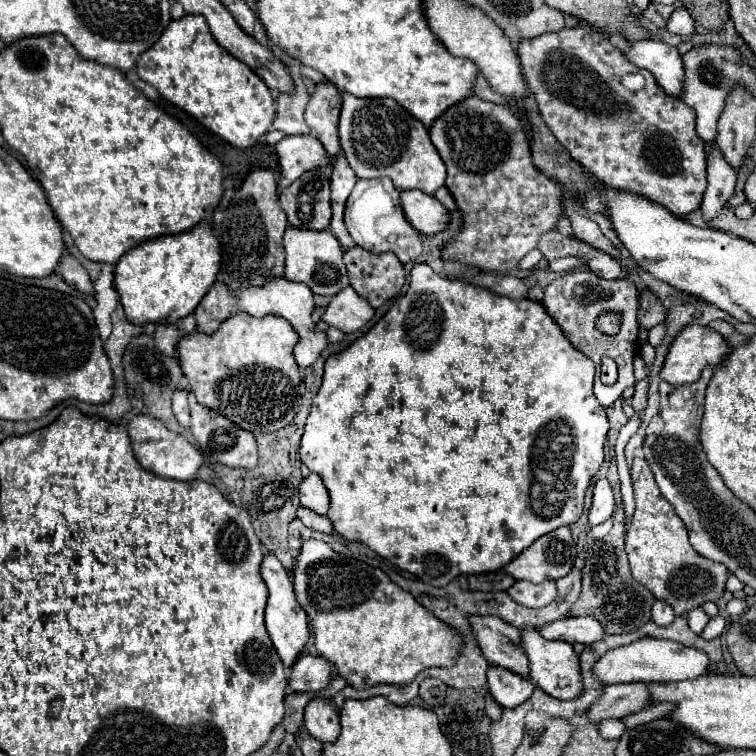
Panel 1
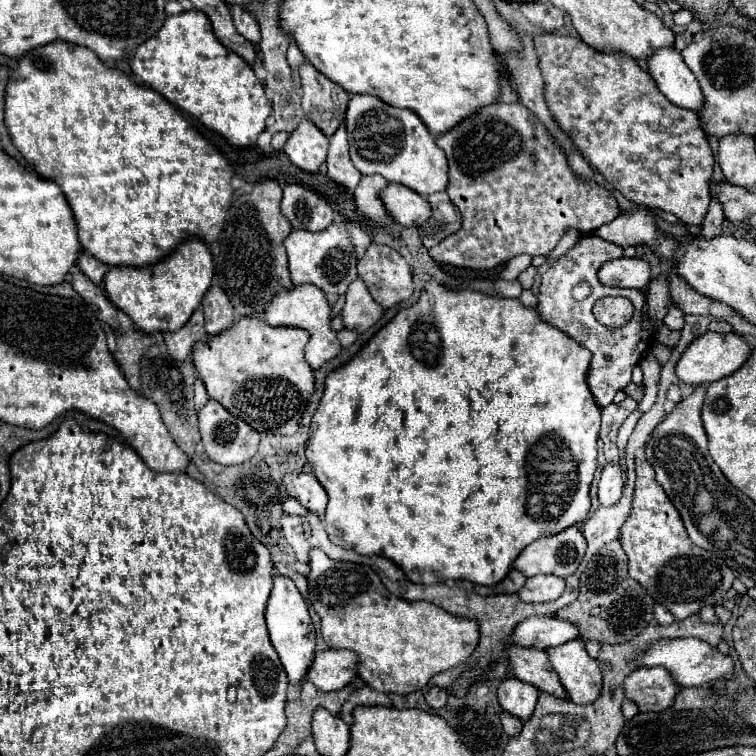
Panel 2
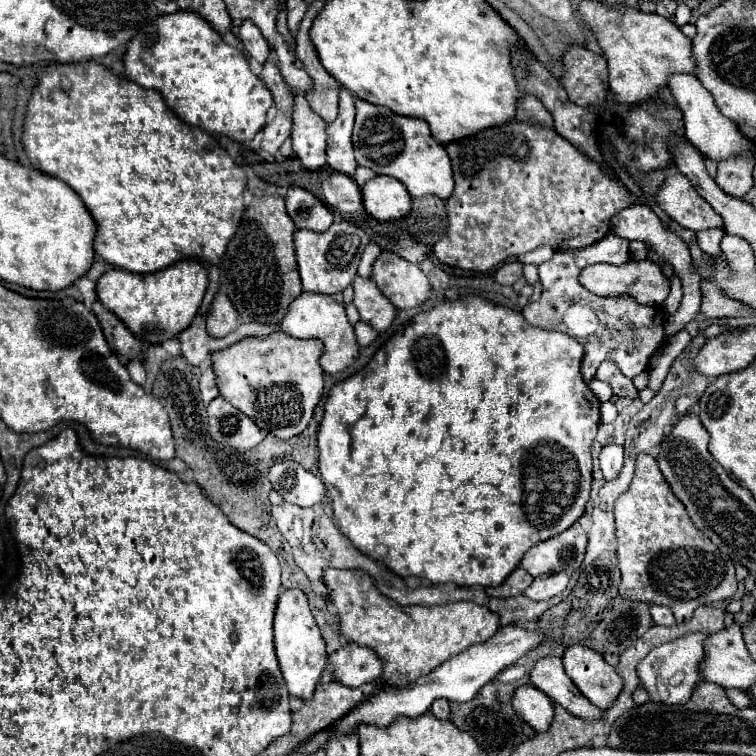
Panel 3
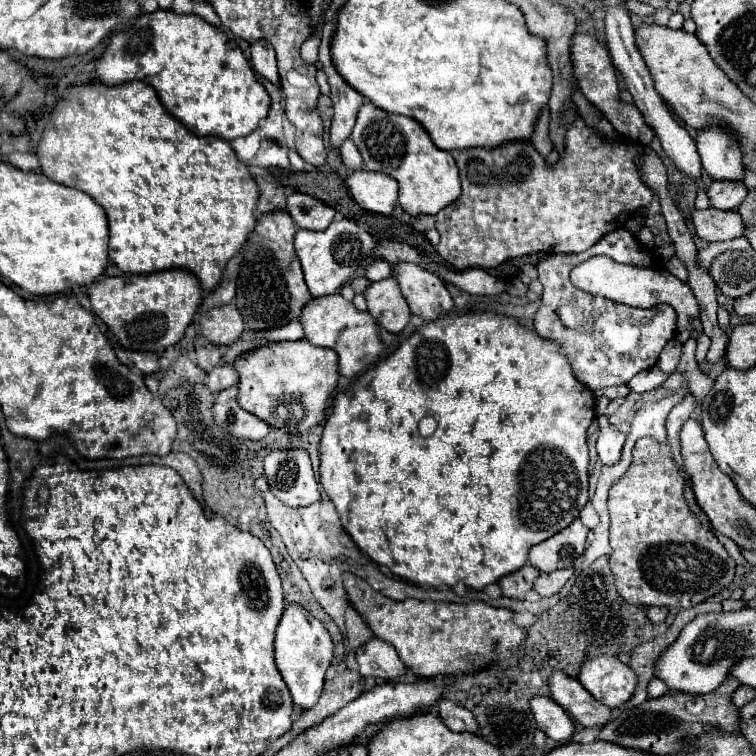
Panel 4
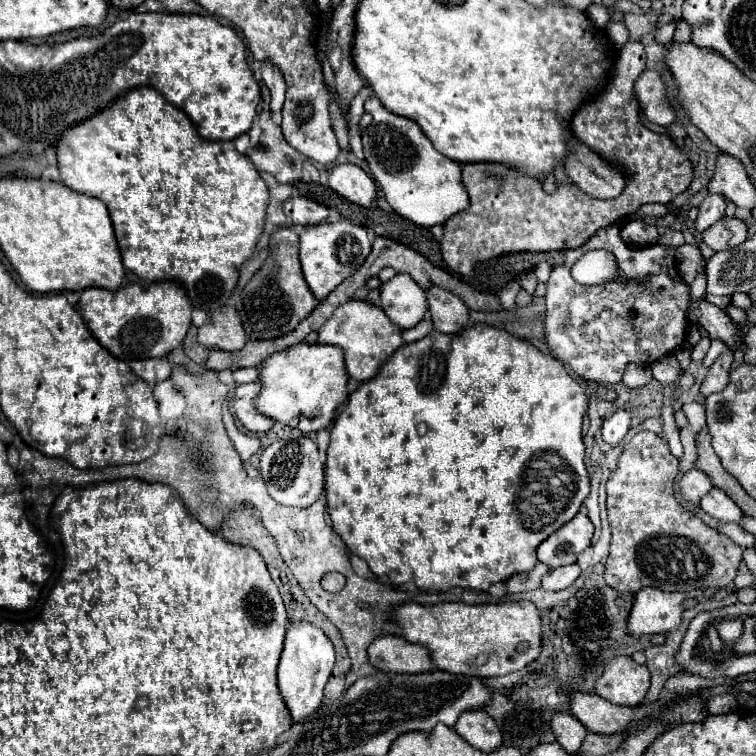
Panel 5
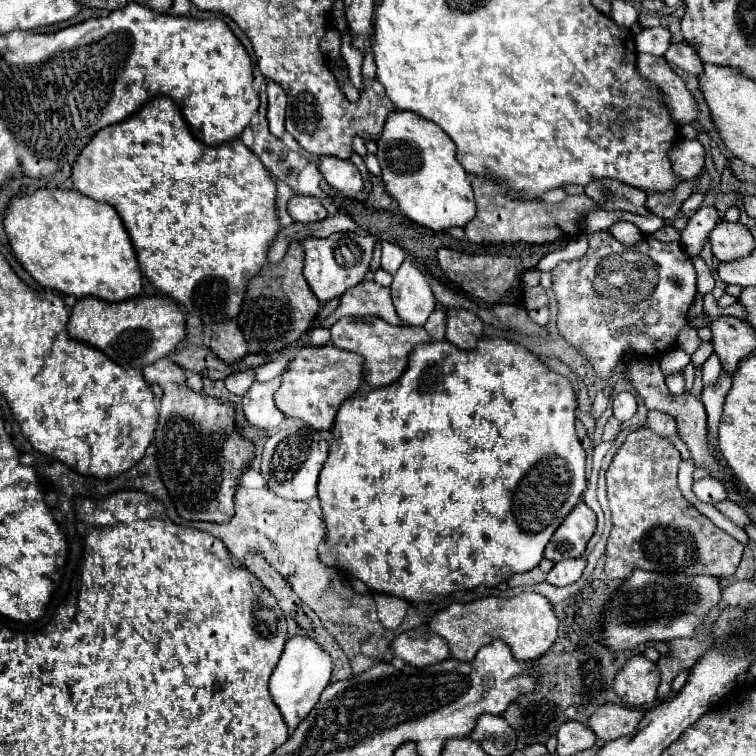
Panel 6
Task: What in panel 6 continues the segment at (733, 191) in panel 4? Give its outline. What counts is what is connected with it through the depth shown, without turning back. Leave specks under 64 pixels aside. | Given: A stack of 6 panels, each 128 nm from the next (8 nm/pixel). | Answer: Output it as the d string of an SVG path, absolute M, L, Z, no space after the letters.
M702 206L688 218L686 228L680 232L680 246L688 256L700 256L708 234L718 224L718 218L718 210L712 206Z

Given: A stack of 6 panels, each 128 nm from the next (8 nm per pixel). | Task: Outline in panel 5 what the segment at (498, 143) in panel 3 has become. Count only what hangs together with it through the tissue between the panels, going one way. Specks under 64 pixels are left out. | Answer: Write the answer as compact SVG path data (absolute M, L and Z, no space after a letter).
M628 40L618 52L618 62L604 96L586 102L572 120L572 130L580 142L584 142L600 158L618 164L630 174L630 180L618 198L596 200L574 184L558 184L556 194L546 194L540 180L528 178L526 174L502 164L478 162L462 166L462 180L470 196L470 208L452 220L446 220L442 236L442 256L444 260L448 258L456 264L458 274L466 274L468 268L474 268L474 264L486 262L500 254L580 248L594 232L624 220L642 204L668 204L686 192L694 176L690 156L680 150L670 136L648 130L638 116L638 104L632 96L632 82L644 68L644 44L640 40Z

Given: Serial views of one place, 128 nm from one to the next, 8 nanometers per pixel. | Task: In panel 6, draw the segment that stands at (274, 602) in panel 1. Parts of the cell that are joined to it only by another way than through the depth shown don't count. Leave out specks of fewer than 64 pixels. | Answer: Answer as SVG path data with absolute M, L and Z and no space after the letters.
M306 636L288 638L280 662L270 676L270 696L278 706L290 732L316 706L316 700L320 698L322 690L330 684L330 672L332 672L332 658L328 658L326 652L314 640L308 640Z

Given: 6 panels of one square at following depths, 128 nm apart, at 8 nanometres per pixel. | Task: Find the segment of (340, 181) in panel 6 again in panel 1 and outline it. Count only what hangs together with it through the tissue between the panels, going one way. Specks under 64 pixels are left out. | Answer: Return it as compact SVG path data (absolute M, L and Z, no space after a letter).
M404 190L400 192L400 206L404 208L404 216L422 234L438 234L448 226L448 212L444 206L424 192Z

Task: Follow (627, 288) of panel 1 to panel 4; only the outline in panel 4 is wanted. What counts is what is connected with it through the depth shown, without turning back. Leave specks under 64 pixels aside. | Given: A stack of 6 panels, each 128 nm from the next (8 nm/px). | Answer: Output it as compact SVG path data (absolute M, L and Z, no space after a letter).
M623 227L608 232L582 254L552 254L538 264L538 278L544 284L544 292L542 304L534 316L536 332L560 346L560 352L568 358L576 380L586 384L590 390L626 384L638 372L652 368L658 362L662 348L674 338L676 330L676 312L668 304L642 310L578 290L568 278L570 270L596 254L606 254L622 264L657 268L656 254L644 246L640 248L638 240Z

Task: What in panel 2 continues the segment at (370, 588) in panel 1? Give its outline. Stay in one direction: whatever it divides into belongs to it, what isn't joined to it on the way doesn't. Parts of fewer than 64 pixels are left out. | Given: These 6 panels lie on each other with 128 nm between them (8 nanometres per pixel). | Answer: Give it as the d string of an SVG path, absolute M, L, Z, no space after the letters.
M318 548L310 552L310 576L308 576L308 592L314 610L322 618L322 638L332 648L348 648L358 654L360 660L360 678L378 692L394 692L394 694L410 694L416 690L424 690L428 680L434 674L446 672L454 666L464 664L470 654L476 650L480 640L478 622L472 618L454 616L436 608L434 604L424 602L406 602L398 596L390 594L380 582L378 574L370 566L336 562L324 556Z

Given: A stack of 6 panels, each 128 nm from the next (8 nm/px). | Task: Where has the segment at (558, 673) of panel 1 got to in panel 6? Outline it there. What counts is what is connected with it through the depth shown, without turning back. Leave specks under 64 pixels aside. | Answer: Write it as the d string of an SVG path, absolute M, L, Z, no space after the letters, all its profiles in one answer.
M632 656L620 674L616 676L616 692L630 706L642 706L656 702L656 692L660 686L660 670L656 662L644 656Z

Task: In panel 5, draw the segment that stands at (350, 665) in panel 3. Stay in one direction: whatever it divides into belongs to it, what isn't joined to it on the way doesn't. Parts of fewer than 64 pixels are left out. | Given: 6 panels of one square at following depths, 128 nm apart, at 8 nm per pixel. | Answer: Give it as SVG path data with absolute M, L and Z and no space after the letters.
M380 636L368 648L370 662L382 672L426 672L430 670L430 650L400 636Z

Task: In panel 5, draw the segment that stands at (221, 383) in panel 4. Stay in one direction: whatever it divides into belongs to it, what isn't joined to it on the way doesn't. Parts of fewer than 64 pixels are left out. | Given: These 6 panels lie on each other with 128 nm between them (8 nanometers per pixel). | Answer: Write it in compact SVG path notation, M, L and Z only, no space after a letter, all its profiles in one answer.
M242 368L240 372L234 372L234 378L238 384L242 382L258 382L256 378L260 376L260 370L258 368Z

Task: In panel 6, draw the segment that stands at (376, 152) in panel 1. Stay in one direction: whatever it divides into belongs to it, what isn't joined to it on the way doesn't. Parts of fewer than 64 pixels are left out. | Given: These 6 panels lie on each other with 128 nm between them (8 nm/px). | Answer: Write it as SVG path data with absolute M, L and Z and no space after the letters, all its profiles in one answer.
M392 112L384 136L378 140L376 156L390 198L398 202L400 212L412 222L442 232L454 226L466 226L476 216L470 174L456 158L456 144L436 124L414 112Z

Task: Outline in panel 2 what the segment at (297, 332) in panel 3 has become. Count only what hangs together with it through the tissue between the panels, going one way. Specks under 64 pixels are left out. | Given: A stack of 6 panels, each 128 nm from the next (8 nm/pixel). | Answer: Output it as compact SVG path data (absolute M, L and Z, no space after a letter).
M302 284L302 286L294 286L292 290L278 292L274 296L274 300L268 304L262 318L270 326L290 326L290 328L308 330L310 342L308 342L308 348L306 348L306 360L314 370L322 368L324 362L336 358L342 352L342 344L336 338L336 330L332 330L332 308L326 300L326 294L320 292L320 288L316 288L316 286Z

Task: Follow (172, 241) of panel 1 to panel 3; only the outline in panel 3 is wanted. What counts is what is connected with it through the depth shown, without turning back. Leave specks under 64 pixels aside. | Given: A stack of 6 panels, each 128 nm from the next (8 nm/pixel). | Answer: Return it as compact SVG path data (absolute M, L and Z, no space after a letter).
M184 260L152 274L134 274L114 268L96 282L96 296L134 336L148 344L162 344L188 328L198 312L206 286L208 270L198 260Z

